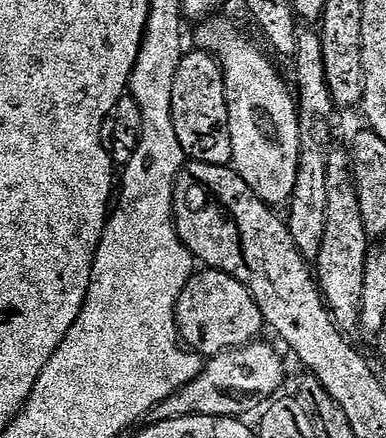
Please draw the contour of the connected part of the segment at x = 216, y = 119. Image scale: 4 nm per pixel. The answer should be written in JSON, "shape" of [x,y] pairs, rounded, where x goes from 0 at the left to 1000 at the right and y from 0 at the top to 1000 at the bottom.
{"shape":[[[464,176],[453,185],[456,208],[446,221],[446,267],[466,331],[495,365],[593,381],[601,372],[601,322],[609,311],[601,306],[601,253],[575,253],[578,240],[591,233],[591,208],[565,208],[573,192],[554,189],[554,180],[534,180],[534,199],[513,199],[513,208],[523,208],[523,226],[503,226],[503,199],[477,199],[477,185]]]}

